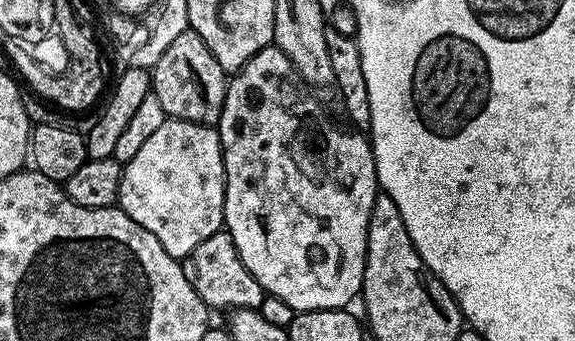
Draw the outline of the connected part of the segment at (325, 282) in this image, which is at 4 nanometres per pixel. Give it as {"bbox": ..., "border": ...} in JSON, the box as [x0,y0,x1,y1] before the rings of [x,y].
{"bbox":[217,47,381,313],"border":[[[268,47],[257,51],[257,55],[253,55],[253,59],[249,59],[249,63],[245,63],[245,67],[228,80],[225,103],[217,126],[219,142],[223,148],[223,166],[227,182],[223,204],[225,232],[233,239],[237,247],[237,255],[241,255],[241,263],[245,263],[245,267],[249,267],[257,283],[261,283],[264,294],[285,299],[289,307],[301,313],[312,313],[314,309],[341,309],[350,306],[350,301],[360,296],[363,288],[363,272],[367,262],[367,228],[373,203],[381,193],[375,170],[375,150],[372,142],[362,132],[346,133],[345,130],[338,129],[323,114],[318,99],[310,95],[315,96],[309,92],[308,86],[303,84],[293,63],[289,63],[289,59],[280,49]]]}

